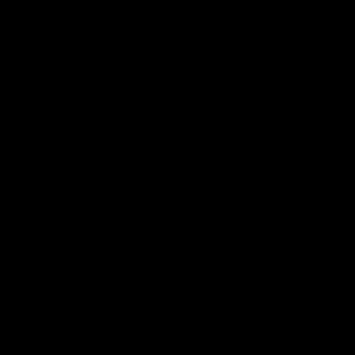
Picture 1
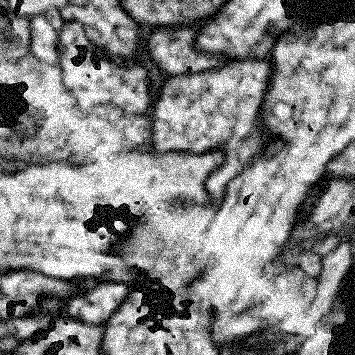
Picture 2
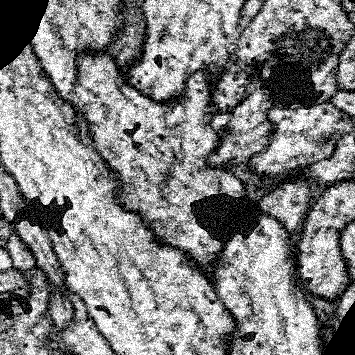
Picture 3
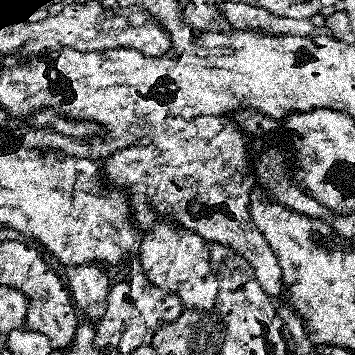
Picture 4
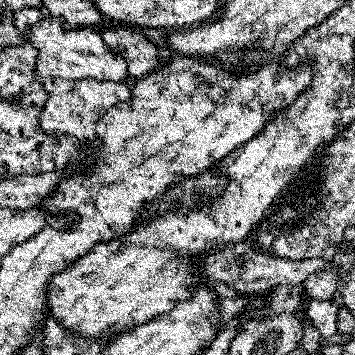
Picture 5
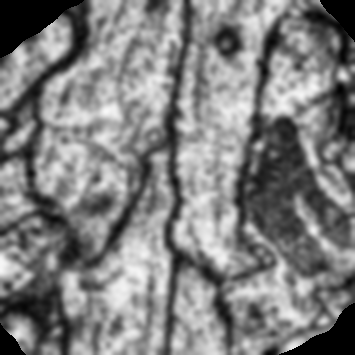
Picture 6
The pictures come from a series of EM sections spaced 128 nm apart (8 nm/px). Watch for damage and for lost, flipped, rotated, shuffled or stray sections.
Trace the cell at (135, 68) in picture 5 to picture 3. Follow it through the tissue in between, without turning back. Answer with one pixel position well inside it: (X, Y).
(287, 203)

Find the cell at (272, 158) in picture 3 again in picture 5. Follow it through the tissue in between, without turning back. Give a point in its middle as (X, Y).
(65, 55)

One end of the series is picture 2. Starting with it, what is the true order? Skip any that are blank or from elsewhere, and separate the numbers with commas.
2, 3, 4, 5, 6

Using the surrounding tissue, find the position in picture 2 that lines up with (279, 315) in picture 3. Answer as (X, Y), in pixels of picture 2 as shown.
(255, 12)

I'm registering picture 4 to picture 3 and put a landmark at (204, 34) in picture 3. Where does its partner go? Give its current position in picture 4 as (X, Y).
(275, 260)

